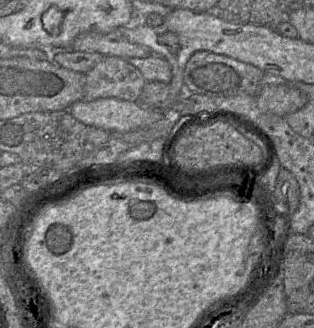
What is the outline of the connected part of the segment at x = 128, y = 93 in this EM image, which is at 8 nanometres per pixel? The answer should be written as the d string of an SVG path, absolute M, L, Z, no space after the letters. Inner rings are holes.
M104 56L85 77L85 101L108 97L138 101L147 82L135 66L117 56Z

